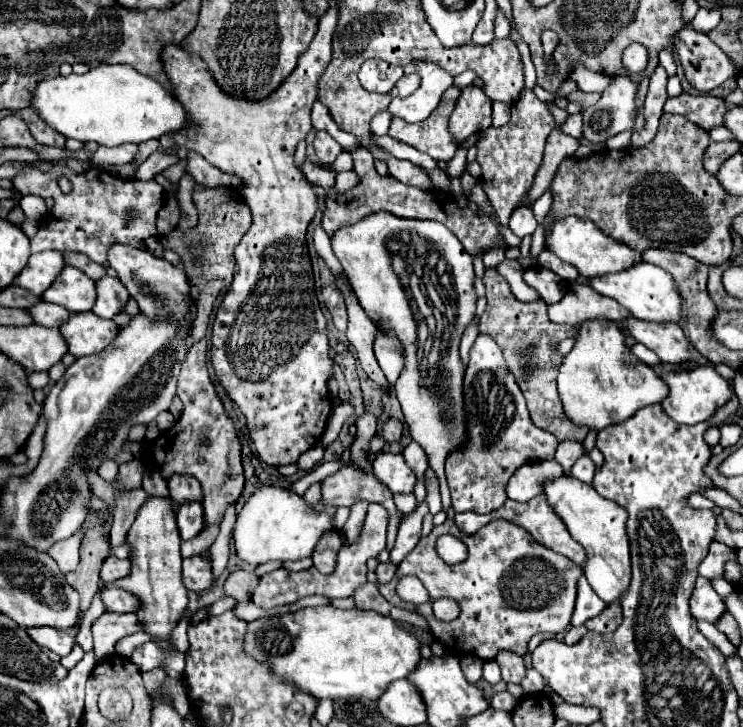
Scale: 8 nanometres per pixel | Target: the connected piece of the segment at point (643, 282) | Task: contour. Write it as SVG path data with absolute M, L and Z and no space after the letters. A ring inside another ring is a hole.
M637 262L637 266L629 266L629 270L621 270L617 274L603 274L603 276L593 276L587 278L589 286L595 288L599 294L615 298L621 306L625 306L635 318L641 320L653 320L653 322L667 322L679 320L681 312L681 296L675 290L671 274L665 270L657 268L655 264L647 262Z

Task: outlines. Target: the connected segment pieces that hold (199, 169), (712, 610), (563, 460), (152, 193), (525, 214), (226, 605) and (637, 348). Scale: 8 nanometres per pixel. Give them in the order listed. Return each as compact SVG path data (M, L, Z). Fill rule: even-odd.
M189 150L189 154L187 154L187 172L195 178L195 182L207 184L207 186L211 186L211 182L213 182L213 186L219 186L225 182L225 184L231 184L233 188L239 188L239 184L241 184L235 176L229 176L229 174L221 172L219 168L211 166L201 154L197 154L193 150Z
M697 578L697 586L693 590L693 596L689 600L691 614L697 620L707 620L707 622L717 622L719 616L727 610L725 606L719 606L719 594L715 590L705 590L705 578Z
M571 440L560 442L555 452L555 460L557 460L563 470L565 470L565 474L571 470L571 466L573 466L581 456L583 456L583 444Z
M53 168L51 172L25 170L13 180L13 186L21 194L51 196L55 200L53 210L39 224L31 252L73 250L89 256L97 264L103 264L107 248L115 242L121 242L133 248L149 250L151 254L157 254L157 258L161 258L163 246L155 230L155 216L163 206L163 188L155 180L121 180L103 168L89 168L83 174L75 174L69 168ZM59 176L67 176L71 180L69 194L61 192L57 184Z
M519 206L517 210L513 210L513 214L509 218L509 228L519 238L523 238L527 234L533 234L535 228L537 228L537 220L533 216L533 210L531 208L525 208L525 206Z
M223 596L223 598L219 598L219 600L209 608L209 614L211 614L211 616L219 616L219 614L223 614L223 612L227 612L227 610L233 610L235 604L237 604L235 598Z
M633 344L633 346L631 346L631 354L635 354L641 362L645 362L645 364L649 364L649 366L661 362L649 348L645 348L645 346L641 346L641 344Z

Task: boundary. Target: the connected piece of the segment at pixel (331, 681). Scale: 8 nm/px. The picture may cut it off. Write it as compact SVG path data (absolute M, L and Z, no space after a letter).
M333 606L303 608L297 612L247 622L243 652L267 662L271 674L315 698L369 698L377 700L389 682L405 678L419 662L421 642L399 628L389 616L373 610L339 610Z

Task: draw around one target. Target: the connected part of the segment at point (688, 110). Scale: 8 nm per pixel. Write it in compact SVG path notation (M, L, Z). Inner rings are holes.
M681 94L677 98L669 98L665 102L665 112L687 116L693 124L703 130L711 130L723 124L723 110L725 102L715 96L691 96Z

